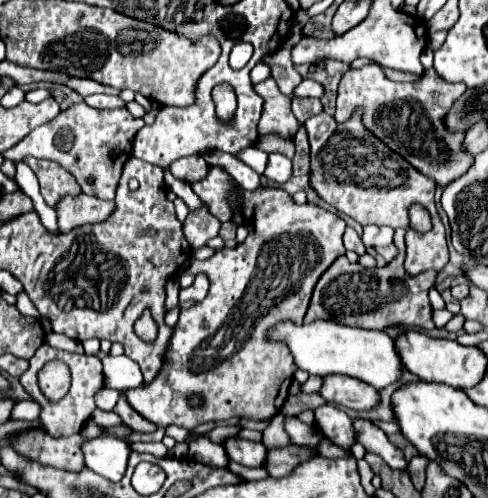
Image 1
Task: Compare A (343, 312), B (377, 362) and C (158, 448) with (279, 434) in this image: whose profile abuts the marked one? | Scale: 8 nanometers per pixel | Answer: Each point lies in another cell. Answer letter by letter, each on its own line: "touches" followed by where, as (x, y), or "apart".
A: apart
B: apart
C: apart

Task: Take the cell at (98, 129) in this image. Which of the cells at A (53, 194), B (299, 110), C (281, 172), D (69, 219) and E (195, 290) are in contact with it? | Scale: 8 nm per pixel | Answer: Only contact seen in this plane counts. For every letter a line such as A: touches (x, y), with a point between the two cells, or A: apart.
A: touches (60, 166)
B: apart
C: apart
D: touches (97, 197)
E: apart

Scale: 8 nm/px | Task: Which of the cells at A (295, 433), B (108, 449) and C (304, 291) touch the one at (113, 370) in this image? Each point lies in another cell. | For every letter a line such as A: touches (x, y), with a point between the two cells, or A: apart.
A: apart
B: apart
C: touches (133, 388)

